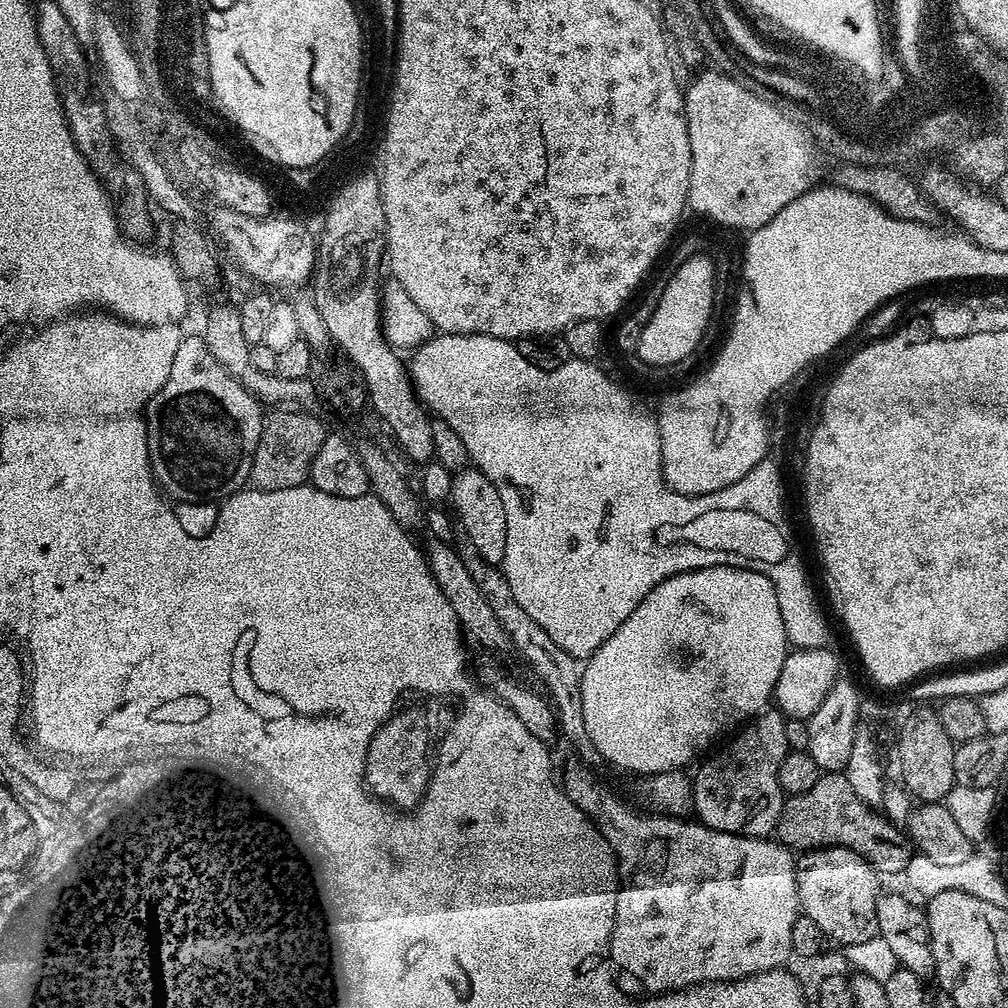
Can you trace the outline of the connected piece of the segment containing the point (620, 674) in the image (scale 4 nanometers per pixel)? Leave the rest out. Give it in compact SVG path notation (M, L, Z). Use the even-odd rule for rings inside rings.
M710 566L674 574L654 586L654 590L642 598L638 610L634 610L634 614L630 614L630 618L626 618L626 622L622 622L622 626L618 626L618 630L614 630L614 634L610 634L610 638L598 646L596 653L587 657L581 678L582 715L586 722L586 733L598 748L604 762L612 763L616 768L625 768L628 772L637 772L640 778L683 769L683 764L690 763L711 740L718 739L723 732L731 733L737 726L759 716L769 707L776 690L778 674L782 674L782 662L786 662L789 651L782 610L778 610L778 594L766 574L758 574L749 568L726 566Z

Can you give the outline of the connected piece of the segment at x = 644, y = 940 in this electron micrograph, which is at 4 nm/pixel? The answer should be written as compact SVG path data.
M577 758L570 760L564 780L562 776L564 797L596 822L618 861L616 921L608 949L625 970L640 975L648 988L665 988L670 994L682 988L740 980L789 963L794 922L801 910L796 860L785 845L772 838L714 830L688 818L635 812L600 784L593 769Z

